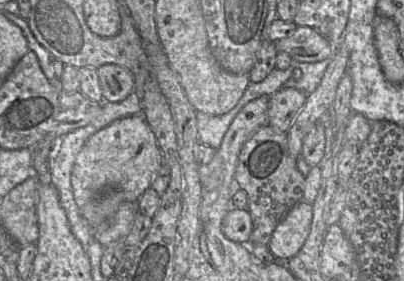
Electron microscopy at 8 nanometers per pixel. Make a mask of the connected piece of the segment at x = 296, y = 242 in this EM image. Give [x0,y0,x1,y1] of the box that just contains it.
[267,201,312,261]

